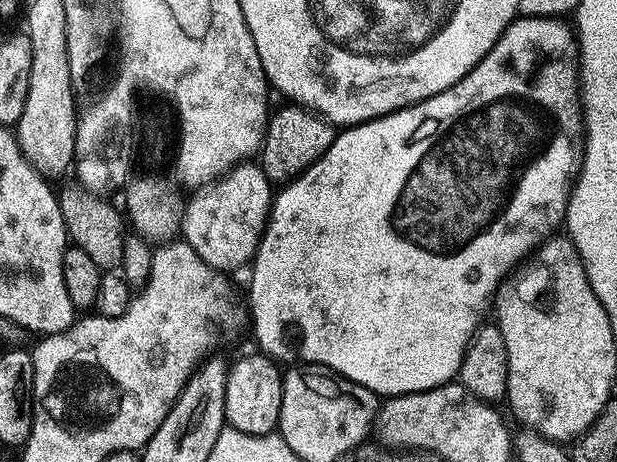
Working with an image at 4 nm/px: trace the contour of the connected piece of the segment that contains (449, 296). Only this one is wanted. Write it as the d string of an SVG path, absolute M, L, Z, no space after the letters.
M557 16L518 17L505 29L495 48L463 80L394 114L342 129L314 166L308 166L298 178L276 191L269 223L251 263L253 275L247 290L247 310L251 315L251 330L257 333L261 345L258 347L265 348L269 342L269 322L273 326L290 326L297 337L297 350L306 363L328 368L342 379L366 386L373 396L423 392L452 382L460 375L463 356L486 321L485 313L488 310L490 313L499 287L533 249L534 253L552 235L549 233L556 226L564 223L571 183L581 168L585 115L579 89L579 46L574 41L574 27L563 21Z

